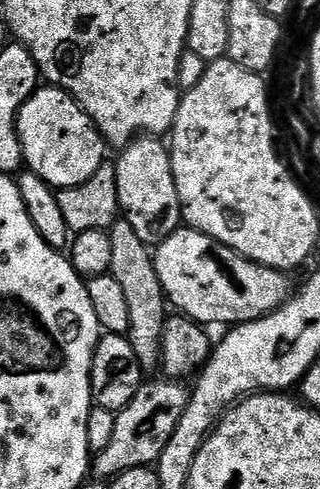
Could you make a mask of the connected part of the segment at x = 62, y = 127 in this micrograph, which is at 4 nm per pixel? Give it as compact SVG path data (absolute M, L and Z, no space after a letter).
M43 85L18 113L18 139L22 145L25 165L34 174L55 188L84 184L100 164L107 161L107 143L94 127L93 120L78 106L78 102L57 86Z

